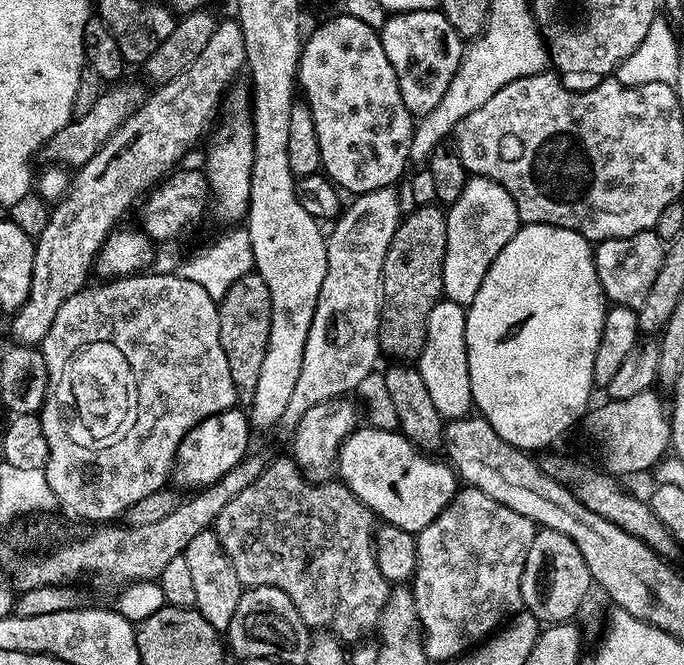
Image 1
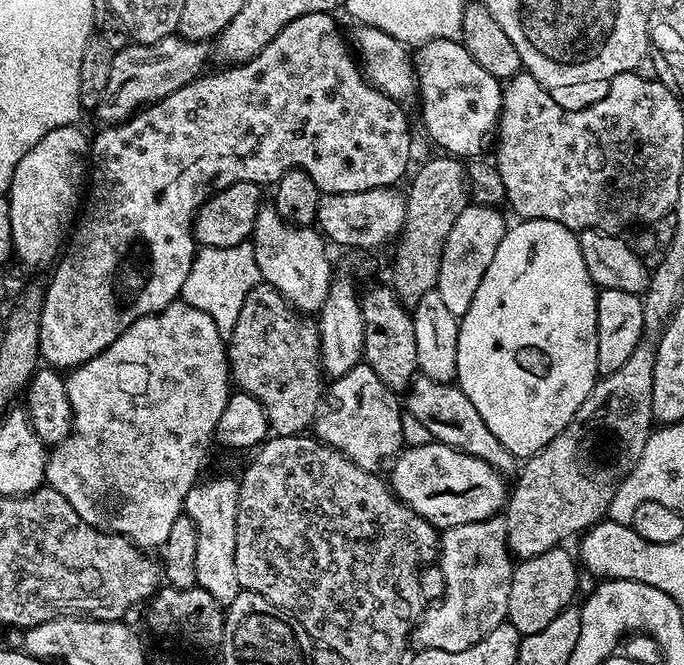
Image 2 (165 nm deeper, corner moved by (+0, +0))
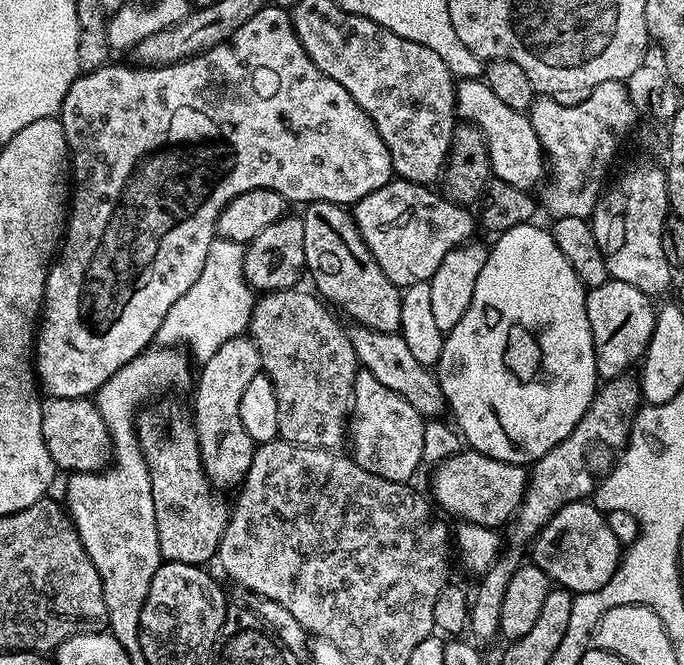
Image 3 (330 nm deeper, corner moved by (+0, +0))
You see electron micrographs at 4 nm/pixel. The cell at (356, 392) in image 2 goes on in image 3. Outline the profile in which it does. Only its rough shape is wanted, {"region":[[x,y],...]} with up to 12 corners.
{"region":[[357,371],[350,455],[378,478],[422,468],[425,417]]}

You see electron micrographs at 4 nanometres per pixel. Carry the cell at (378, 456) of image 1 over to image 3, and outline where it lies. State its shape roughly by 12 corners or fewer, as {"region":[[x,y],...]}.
{"region":[[471,450],[435,465],[441,513],[487,528],[520,509],[529,473]]}

